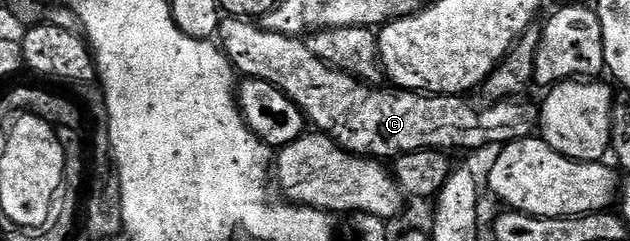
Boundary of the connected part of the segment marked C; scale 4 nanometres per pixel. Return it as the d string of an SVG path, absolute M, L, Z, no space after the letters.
M225 17L221 21L221 30L219 32L219 46L225 52L229 62L233 64L234 72L240 73L245 79L258 79L259 81L267 81L271 85L275 85L287 97L291 97L291 101L295 101L295 105L305 114L306 120L310 124L313 123L318 132L322 135L329 135L336 143L338 143L344 151L349 151L353 155L363 155L371 159L380 159L382 161L392 161L398 159L400 155L407 153L415 153L416 151L444 151L452 152L452 147L458 147L461 151L477 151L480 147L493 147L514 143L517 139L528 139L538 130L539 127L539 107L536 102L532 103L529 97L514 97L511 99L499 99L490 102L490 107L476 107L473 103L468 103L468 98L460 95L431 95L424 91L402 91L392 85L373 85L362 83L353 75L349 75L346 71L340 71L334 67L327 66L323 61L319 61L319 57L315 57L315 53L311 53L311 49L307 49L305 39L296 35L284 35L283 33L273 33L267 29L263 29L256 22L250 21L245 17Z

